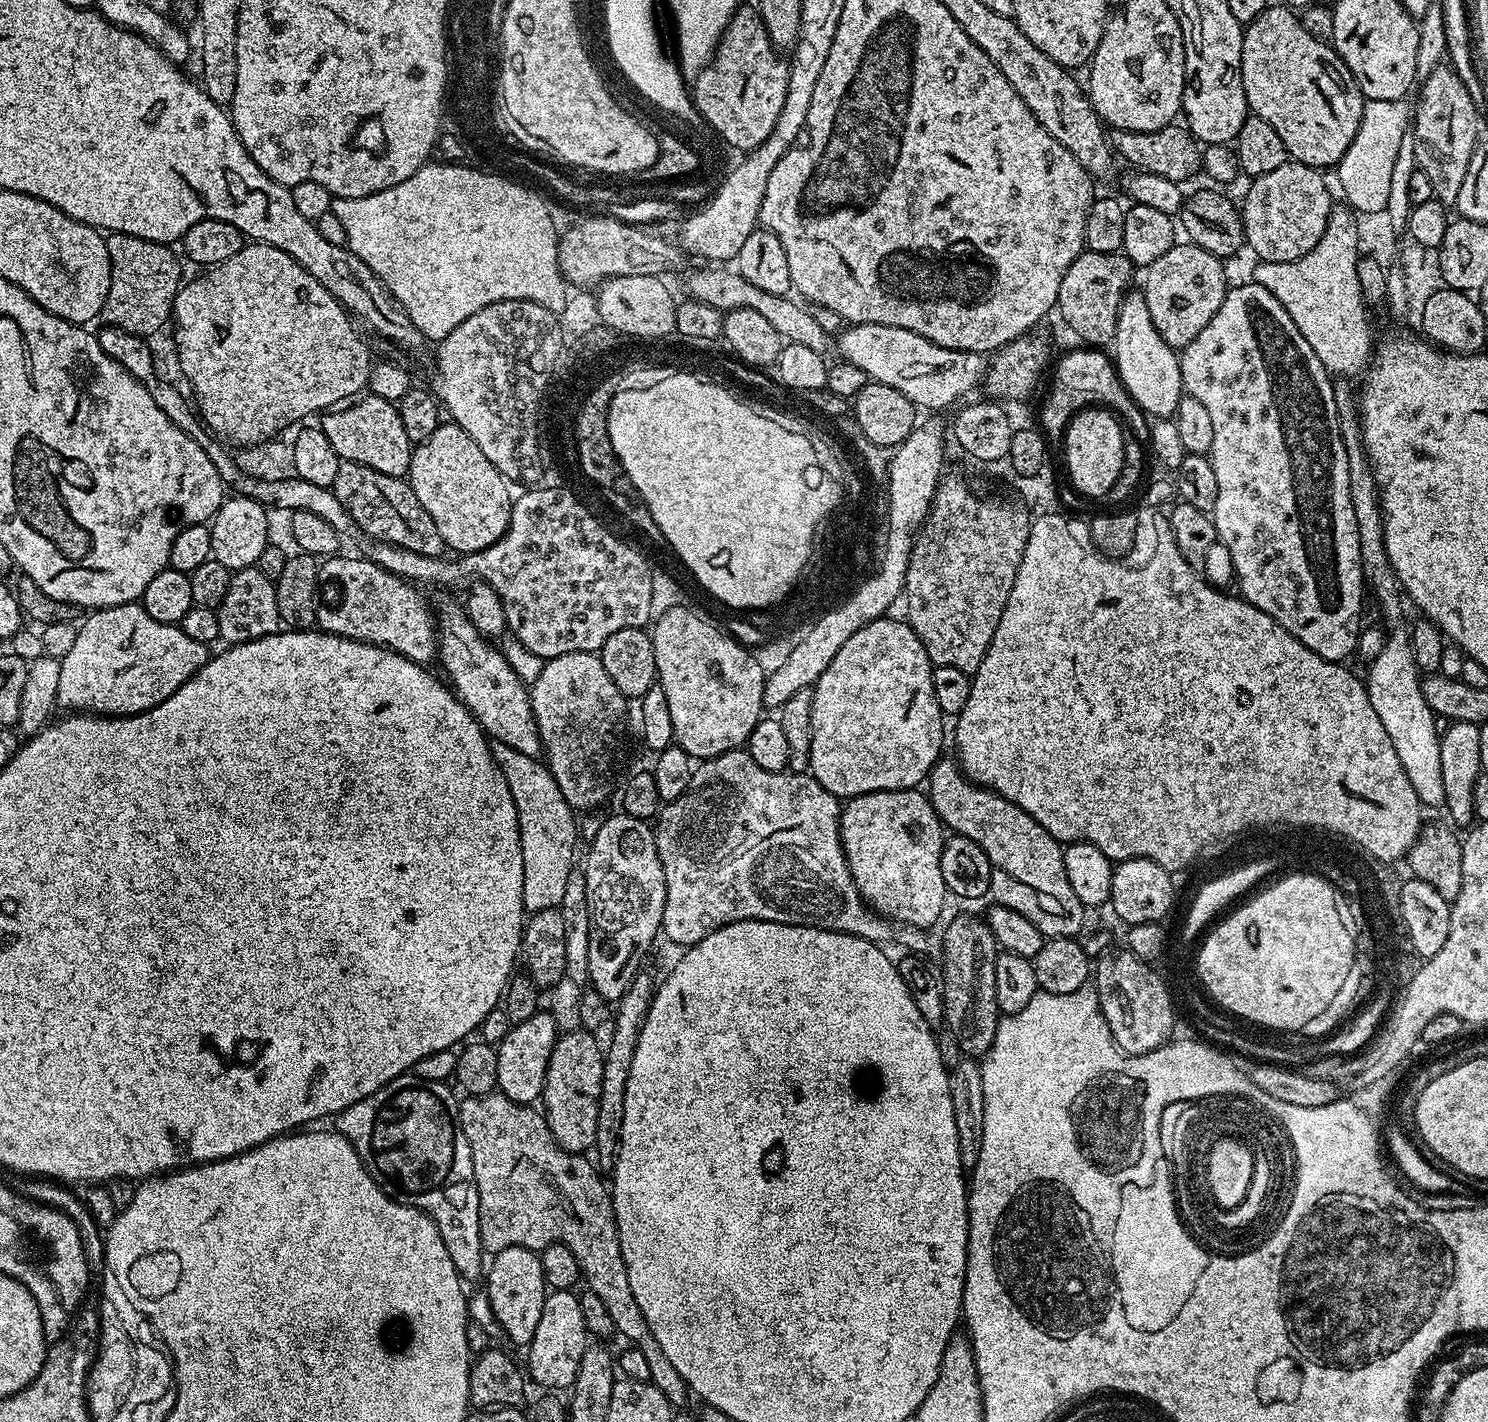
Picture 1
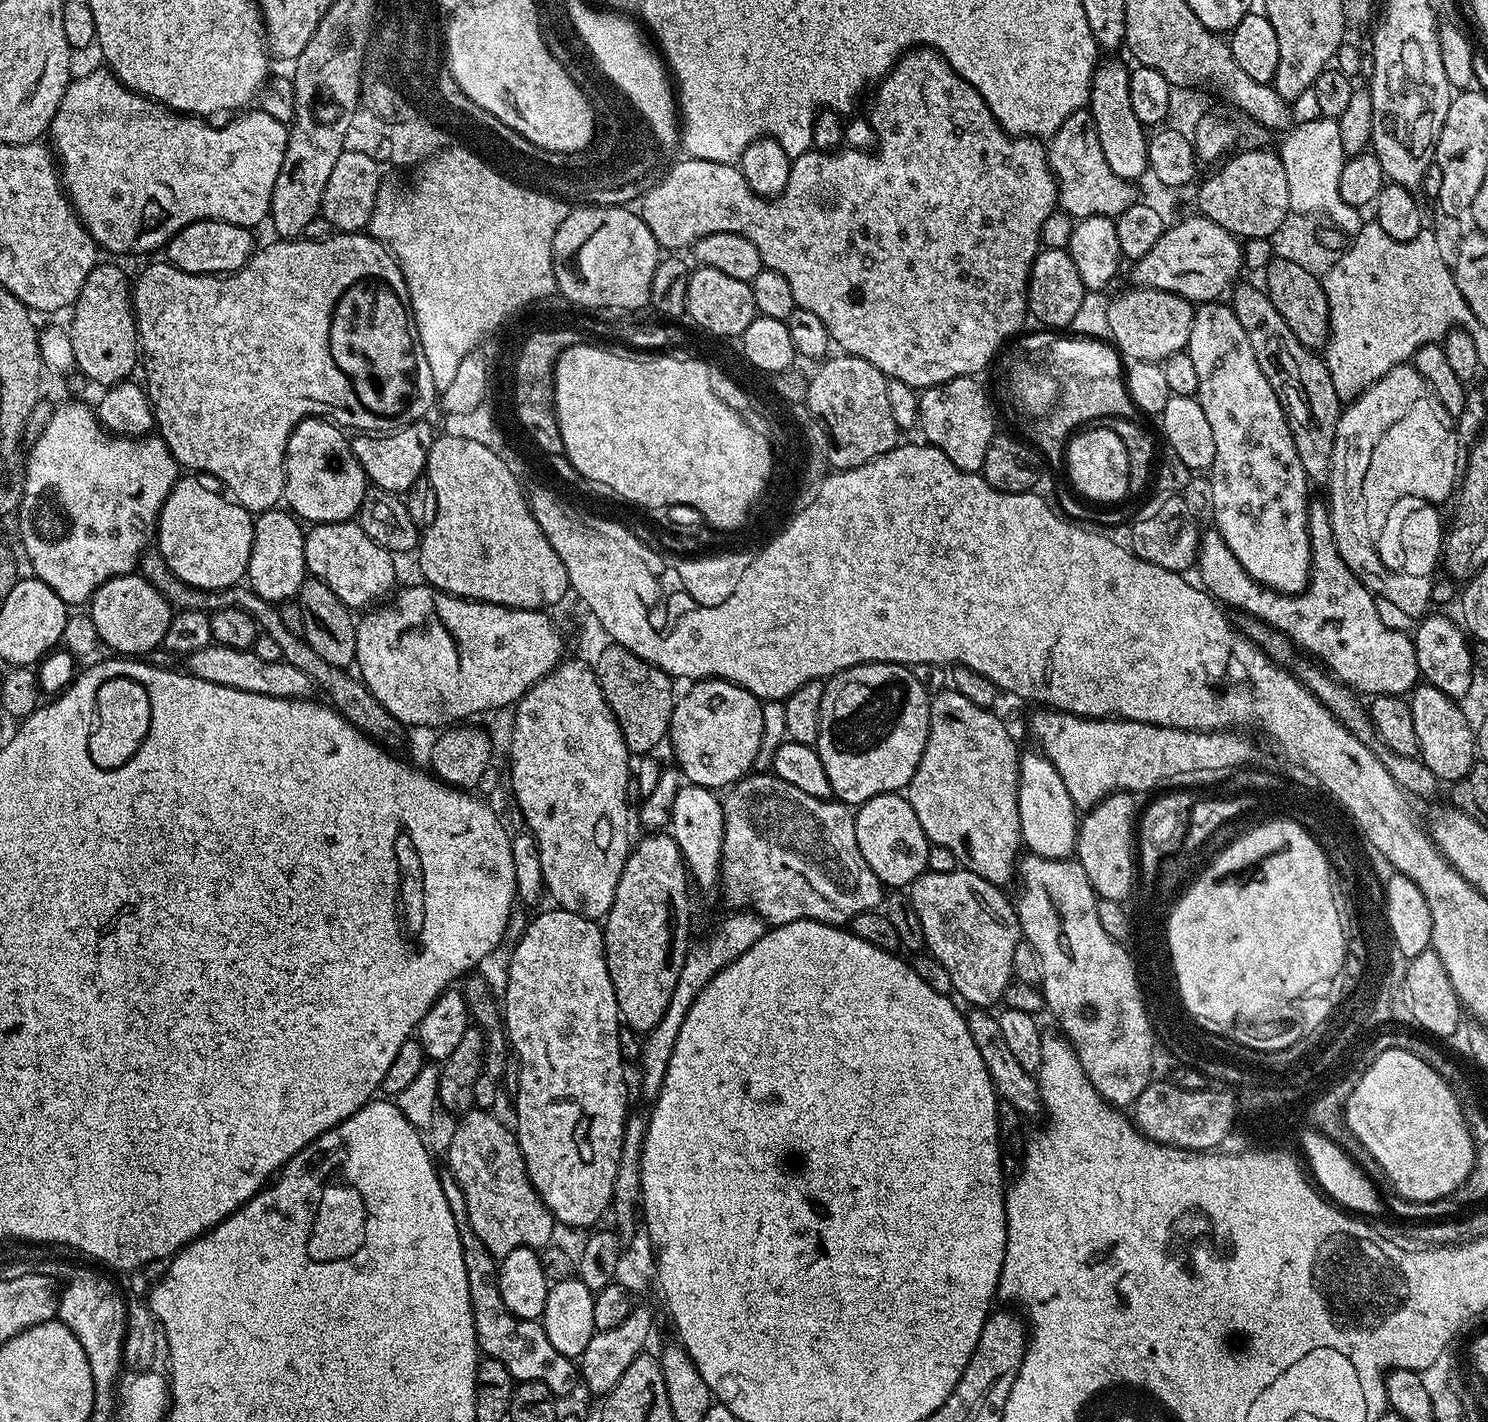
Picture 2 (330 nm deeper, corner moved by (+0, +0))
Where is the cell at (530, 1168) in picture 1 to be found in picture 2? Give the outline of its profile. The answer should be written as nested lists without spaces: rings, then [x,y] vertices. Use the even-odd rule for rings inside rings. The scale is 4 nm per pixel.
[[[469,1110],[459,1117],[460,1125],[453,1130],[452,1137],[448,1140],[447,1171],[458,1182],[466,1198],[468,1224],[474,1230],[474,1234],[482,1238],[482,1246],[486,1246],[486,1250],[490,1250],[492,1256],[503,1258],[510,1254],[510,1250],[519,1248],[543,1250],[553,1243],[554,1217],[530,1182],[524,1165],[524,1155],[516,1142],[515,1131],[509,1125],[507,1128],[498,1117],[492,1115],[496,1114],[488,1110]]]

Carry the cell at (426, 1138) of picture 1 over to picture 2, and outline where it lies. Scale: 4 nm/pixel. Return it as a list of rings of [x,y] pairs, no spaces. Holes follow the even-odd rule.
[[[450,1174],[441,1175],[442,1190],[446,1194],[446,1202],[450,1202],[450,1214],[454,1214],[454,1222],[458,1226],[458,1238],[462,1242],[462,1258],[466,1262],[466,1282],[470,1286],[470,1302],[476,1327],[476,1342],[479,1351],[485,1357],[502,1362],[506,1370],[510,1370],[513,1381],[533,1380],[546,1382],[556,1397],[566,1395],[578,1383],[578,1368],[569,1357],[558,1354],[546,1338],[546,1330],[540,1320],[520,1320],[510,1310],[506,1310],[506,1302],[500,1297],[500,1278],[498,1260],[482,1246],[482,1238],[474,1234],[468,1224],[466,1198],[458,1186],[458,1182]]]

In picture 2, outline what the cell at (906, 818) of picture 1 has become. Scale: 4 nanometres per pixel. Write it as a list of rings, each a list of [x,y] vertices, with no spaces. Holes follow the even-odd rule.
[[[903,795],[875,796],[859,805],[854,812],[856,837],[862,858],[874,870],[880,883],[892,890],[911,886],[928,867],[930,841],[914,814],[912,804]]]

